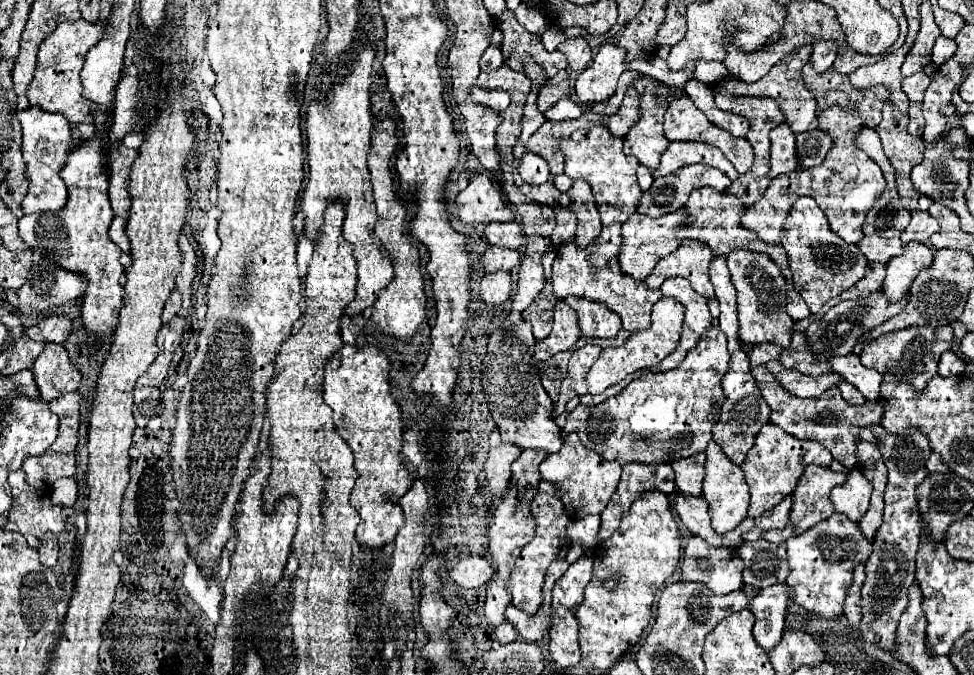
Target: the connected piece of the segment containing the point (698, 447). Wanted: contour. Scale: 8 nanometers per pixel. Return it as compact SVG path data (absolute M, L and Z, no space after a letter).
M711 326L697 342L695 350L689 350L687 358L669 372L645 372L625 390L621 390L617 396L607 398L605 402L597 406L583 406L579 404L569 416L567 424L563 428L565 434L575 432L583 446L589 450L595 450L601 454L605 460L615 460L621 466L627 462L643 462L643 464L653 464L653 462L673 462L679 458L687 458L697 452L705 452L707 444L711 442L711 428L717 424L720 417L721 406L726 398L721 387L722 378L729 366L729 350L727 350L727 338L719 330L719 326Z

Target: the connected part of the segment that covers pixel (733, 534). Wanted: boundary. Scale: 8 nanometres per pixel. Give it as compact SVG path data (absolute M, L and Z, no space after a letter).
M745 520L745 522L743 522L743 524L739 524L735 530L731 530L731 532L727 532L727 534L723 534L723 542L727 542L727 548L739 550L739 546L743 544L741 534L743 534L743 532L747 532L751 526L753 526L753 520Z

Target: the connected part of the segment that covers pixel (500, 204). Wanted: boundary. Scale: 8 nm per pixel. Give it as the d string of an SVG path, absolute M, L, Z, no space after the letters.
M475 174L465 190L455 198L459 218L467 224L491 224L513 222L515 214L501 198L501 188L489 174Z

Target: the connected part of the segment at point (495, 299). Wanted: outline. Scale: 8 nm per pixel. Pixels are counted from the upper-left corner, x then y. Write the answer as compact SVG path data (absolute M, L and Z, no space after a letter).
M509 272L487 274L487 276L483 276L479 288L481 288L481 298L485 300L485 304L489 304L489 306L501 304L511 296L511 290L513 290L511 274Z

